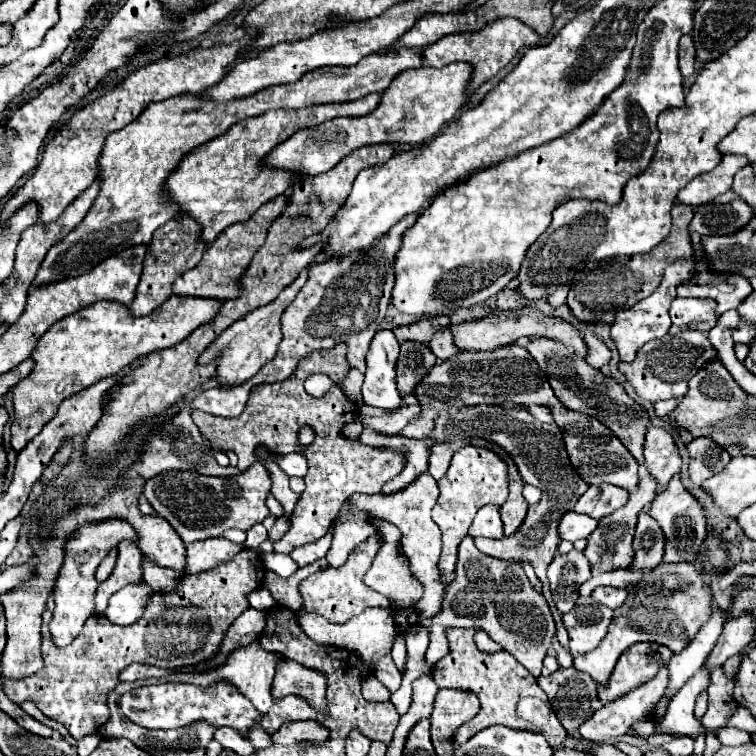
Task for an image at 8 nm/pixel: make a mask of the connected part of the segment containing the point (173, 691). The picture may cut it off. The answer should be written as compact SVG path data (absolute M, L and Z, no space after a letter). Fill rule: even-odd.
M218 680L212 682L210 686L196 686L196 684L174 684L174 682L164 682L164 684L142 686L134 688L132 692L126 692L120 698L120 708L122 712L136 722L138 726L144 728L160 728L160 730L174 730L188 726L192 722L208 722L212 726L230 726L244 736L254 728L254 724L260 724L264 714L258 712L252 702L230 682Z

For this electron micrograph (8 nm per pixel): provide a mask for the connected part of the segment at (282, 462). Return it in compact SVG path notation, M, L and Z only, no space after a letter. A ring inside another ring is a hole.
M286 454L286 456L276 456L276 464L280 466L282 472L286 472L288 476L304 476L308 466L306 466L306 458L302 454Z

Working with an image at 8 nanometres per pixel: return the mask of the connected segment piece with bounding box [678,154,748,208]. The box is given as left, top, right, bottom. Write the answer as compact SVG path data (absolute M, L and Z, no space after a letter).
M722 156L720 164L706 172L706 174L700 174L696 176L692 182L688 182L682 190L680 190L680 200L678 204L686 204L686 206L700 206L700 204L706 204L706 202L712 202L712 198L724 194L730 190L732 186L732 178L734 174L746 166L748 160L746 158L740 158L740 156Z

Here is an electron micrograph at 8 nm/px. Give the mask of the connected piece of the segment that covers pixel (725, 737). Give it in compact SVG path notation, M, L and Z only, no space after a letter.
M730 726L718 728L714 734L722 742L722 745L725 746L740 746L752 742L752 736L748 732L744 732L744 730L738 728L730 728Z

